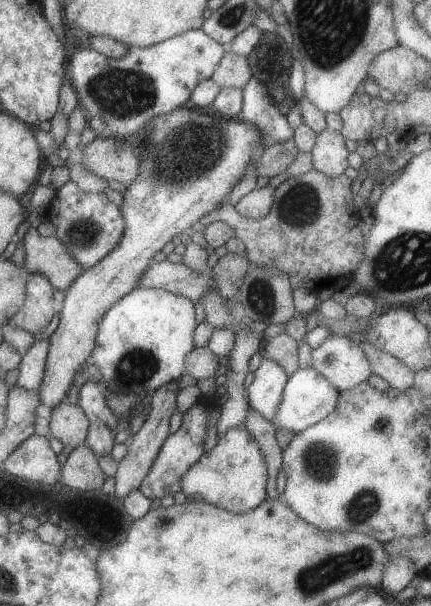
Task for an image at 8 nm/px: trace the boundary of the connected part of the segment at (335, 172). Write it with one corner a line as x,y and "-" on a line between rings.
322,130
315,136
315,144
310,152
312,169
325,176
339,176
348,168
347,155
349,152
338,131

